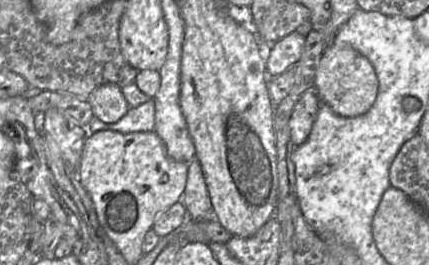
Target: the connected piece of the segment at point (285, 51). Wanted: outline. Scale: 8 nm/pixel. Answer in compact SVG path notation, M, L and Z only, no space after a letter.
M296 30L264 49L268 77L282 74L300 59L306 36Z

